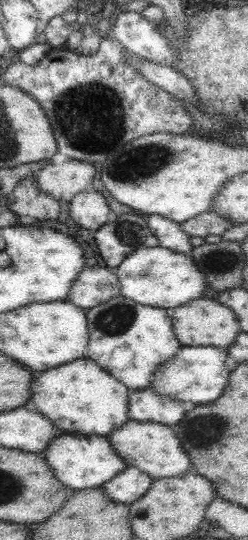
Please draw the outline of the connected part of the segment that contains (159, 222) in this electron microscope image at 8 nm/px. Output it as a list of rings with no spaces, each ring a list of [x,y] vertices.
[[[153,214],[148,217],[148,226],[157,237],[160,247],[187,255],[193,251],[190,235],[181,229],[180,223]]]

